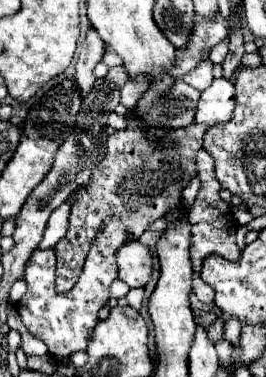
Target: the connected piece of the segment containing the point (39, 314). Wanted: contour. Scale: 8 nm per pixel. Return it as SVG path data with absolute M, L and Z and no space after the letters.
M110 220L102 226L102 232L96 236L82 274L72 290L68 292L56 292L56 256L54 250L34 250L26 264L26 282L28 290L22 296L22 300L16 304L16 310L24 322L24 326L30 330L34 338L40 338L46 346L52 358L66 360L76 350L86 350L88 336L92 328L98 322L98 310L102 304L110 298L110 284L114 282L118 268L114 252L128 240L126 228L118 220Z

